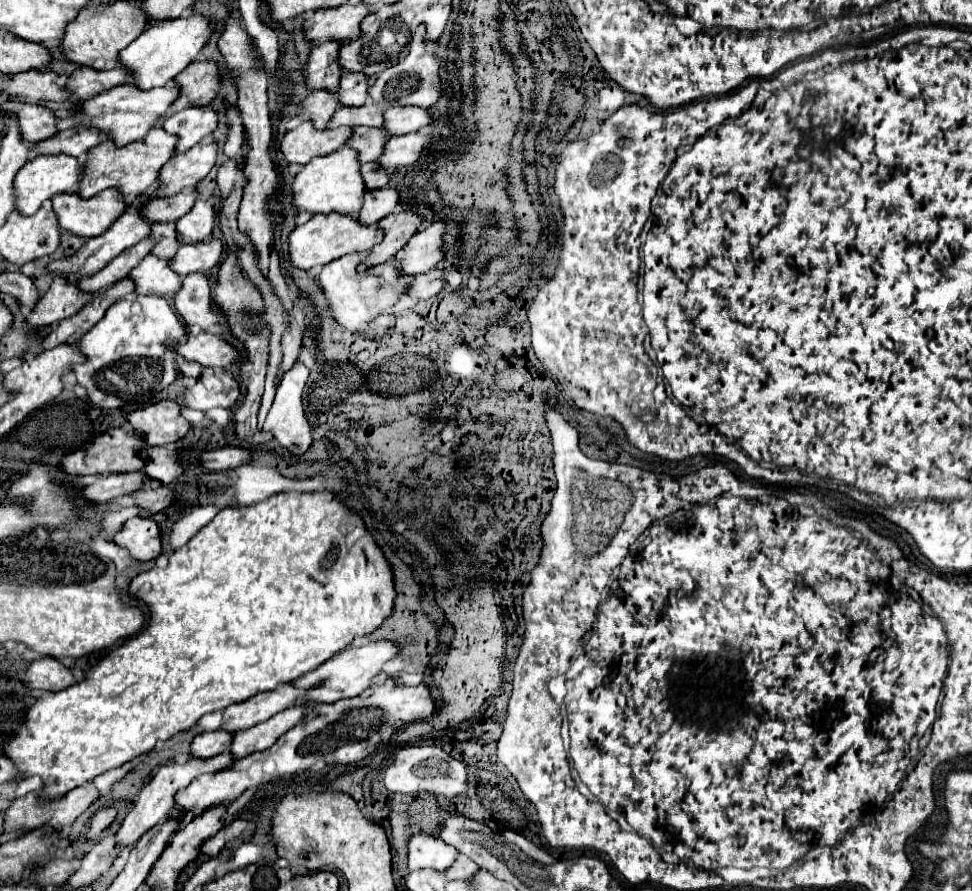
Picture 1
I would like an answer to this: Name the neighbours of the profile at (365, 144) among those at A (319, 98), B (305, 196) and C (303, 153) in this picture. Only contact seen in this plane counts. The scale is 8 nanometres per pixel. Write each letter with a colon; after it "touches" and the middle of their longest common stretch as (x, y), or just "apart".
A: apart
B: touches (356, 154)
C: touches (349, 136)

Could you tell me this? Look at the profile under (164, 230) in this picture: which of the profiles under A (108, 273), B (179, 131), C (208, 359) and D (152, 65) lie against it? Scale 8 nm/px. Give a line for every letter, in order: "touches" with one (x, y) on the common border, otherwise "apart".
A: touches (152, 244)
B: apart
C: apart
D: apart

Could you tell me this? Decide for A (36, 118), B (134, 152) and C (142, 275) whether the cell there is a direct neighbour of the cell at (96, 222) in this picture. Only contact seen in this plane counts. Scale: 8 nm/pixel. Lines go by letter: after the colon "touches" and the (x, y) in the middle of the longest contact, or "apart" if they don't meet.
A: apart
B: touches (102, 191)
C: apart

